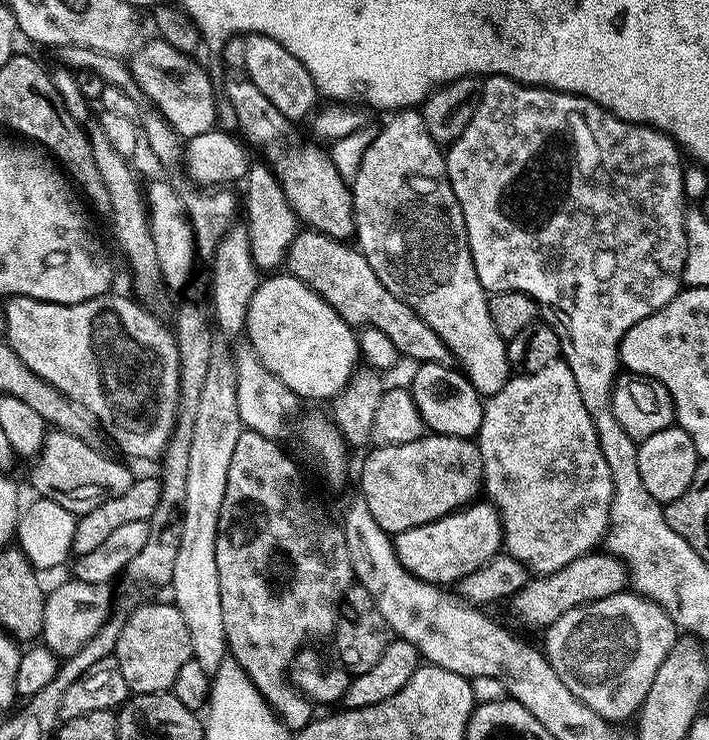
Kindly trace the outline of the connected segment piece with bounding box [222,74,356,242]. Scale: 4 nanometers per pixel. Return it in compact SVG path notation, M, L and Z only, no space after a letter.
M232 74L224 88L222 84L223 95L224 92L228 95L228 104L232 107L230 115L236 119L239 135L261 152L260 156L272 169L297 219L313 232L321 232L335 240L351 241L356 234L356 215L349 181L338 172L324 148L315 148L320 147L315 143L299 144L296 140L288 140L294 128L293 121L287 120L252 80L239 80L236 76L239 75Z

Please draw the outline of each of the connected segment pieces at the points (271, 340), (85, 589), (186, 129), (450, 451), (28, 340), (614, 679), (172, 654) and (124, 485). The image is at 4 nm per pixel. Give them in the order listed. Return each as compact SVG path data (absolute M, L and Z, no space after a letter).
M278 274L265 275L254 290L254 298L250 300L250 310L246 314L247 343L256 351L256 357L262 362L262 366L266 366L270 374L286 382L286 386L301 401L331 401L348 385L358 367L361 354L357 333L353 325L347 324L314 289L303 284L297 276L276 275Z
M69 578L65 584L60 584L56 589L49 591L44 598L44 617L42 618L42 644L52 651L58 658L67 658L78 654L98 630L112 615L112 601L114 592L109 585L82 582Z
M153 38L152 41L141 43L140 47L136 49L135 52L132 53L130 57L130 67L132 69L132 73L134 74L134 78L138 82L138 86L140 87L140 91L143 94L143 97L149 100L152 103L151 107L155 109L155 111L159 112L161 116L163 116L164 120L170 125L172 129L176 131L176 135L181 138L187 138L189 136L197 136L198 134L206 134L207 132L213 131L217 127L218 124L218 116L216 120L216 92L218 96L218 88L212 85L212 80L208 77L208 72L203 68L202 65L199 64L198 61L192 60L193 58L189 53L179 52L177 48L174 46L170 46L164 40L159 38Z
M426 434L414 442L401 444L382 444L371 449L373 452L364 460L360 468L359 495L366 502L370 514L374 514L374 522L382 526L382 530L395 534L402 530L410 530L414 526L422 526L447 516L449 512L463 509L481 495L484 482L484 467L479 443L466 436L441 436Z
M115 294L90 298L86 302L78 302L77 304L51 304L45 300L35 300L29 296L9 296L5 304L8 304L4 308L4 332L8 335L5 336L6 343L12 347L14 354L27 368L34 370L34 374L38 374L38 378L50 382L50 386L57 388L66 398L70 398L79 408L84 409L99 427L101 424L108 431L109 438L126 455L137 456L140 460L153 460L153 462L159 461L163 457L172 437L172 431L176 429L176 415L180 413L180 358L178 356L178 346L176 345L173 329L169 325L167 328L163 319L153 316L143 304L135 299L129 298L127 300L126 297L115 296Z
M625 590L610 598L583 604L574 610L566 610L566 614L549 624L543 633L542 651L558 678L566 682L570 694L590 706L590 710L594 710L609 722L628 719L631 721L639 713L646 694L650 694L650 682L654 682L658 666L666 662L666 654L670 654L677 635L676 625L662 606L635 591Z
M149 602L134 610L134 614L128 616L126 626L122 626L122 634L118 634L114 655L132 694L167 693L174 678L178 678L178 670L192 659L190 630L186 630L182 614L171 602L156 603Z
M49 431L40 453L31 461L35 495L58 502L58 506L66 506L66 510L71 512L83 514L94 510L94 506L102 506L102 502L110 502L110 498L118 498L118 494L126 494L132 485L134 473L126 465L111 460L106 453L90 445L88 440L69 432Z

